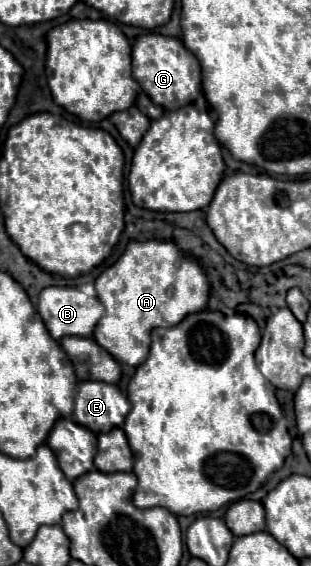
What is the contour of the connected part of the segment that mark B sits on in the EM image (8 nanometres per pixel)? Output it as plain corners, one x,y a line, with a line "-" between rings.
93,283
84,284
80,287
49,286
40,291
33,299
33,303
39,310
39,314
41,314
43,322
45,322
45,326
47,326
49,334
55,340
59,340
63,336
83,336
83,338
89,338
93,334
95,324
103,316
103,306
97,300

